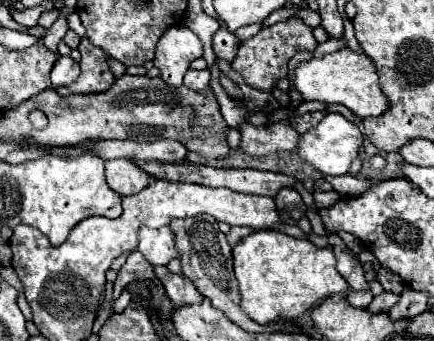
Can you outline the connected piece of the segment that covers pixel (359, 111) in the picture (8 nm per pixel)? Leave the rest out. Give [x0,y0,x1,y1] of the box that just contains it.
[295,47,389,117]

